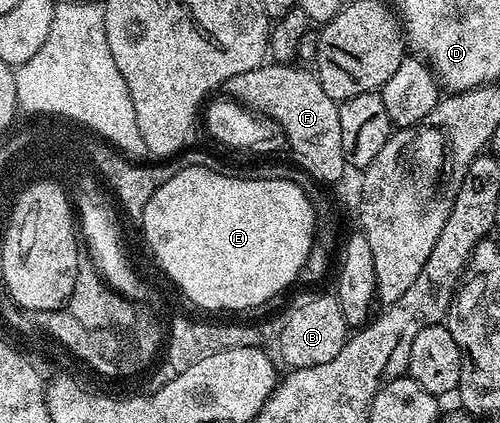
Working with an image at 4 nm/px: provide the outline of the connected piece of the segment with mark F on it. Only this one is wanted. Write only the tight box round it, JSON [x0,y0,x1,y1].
[224,62,348,186]

